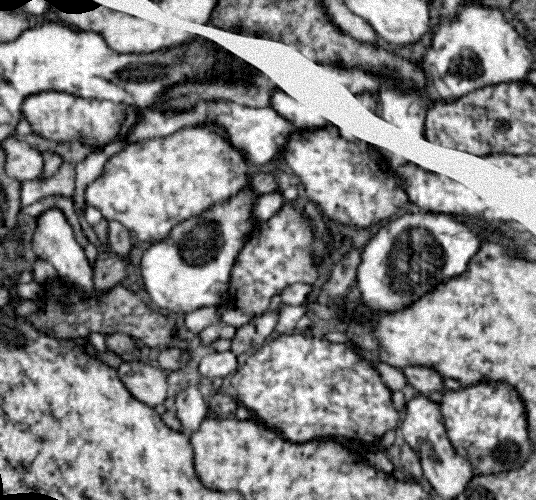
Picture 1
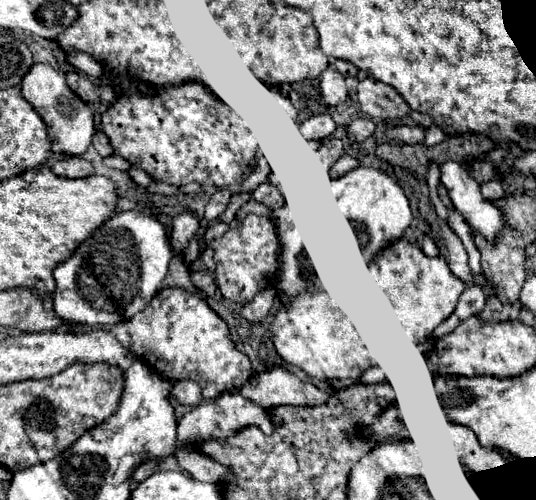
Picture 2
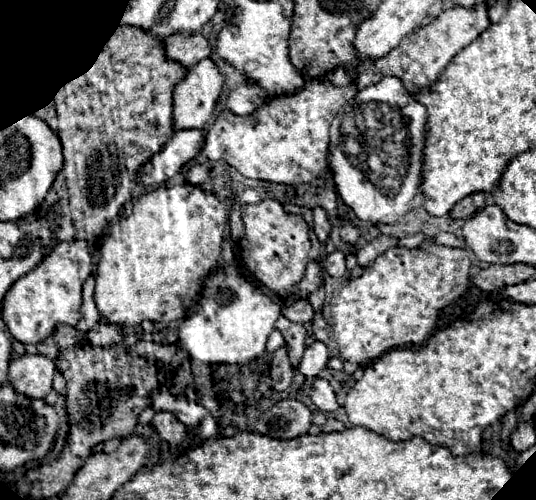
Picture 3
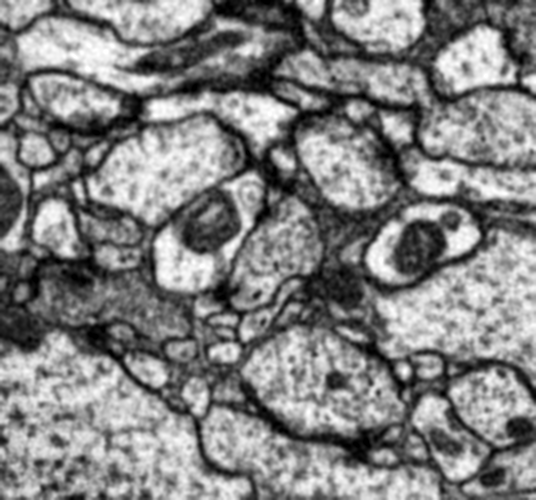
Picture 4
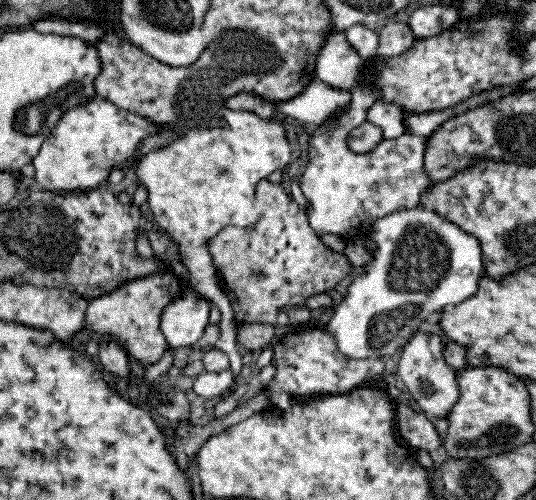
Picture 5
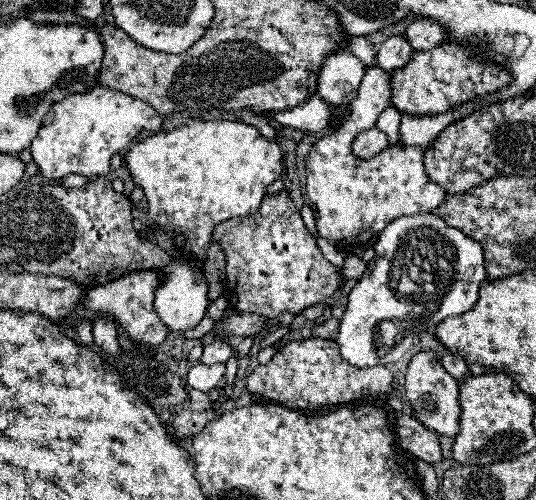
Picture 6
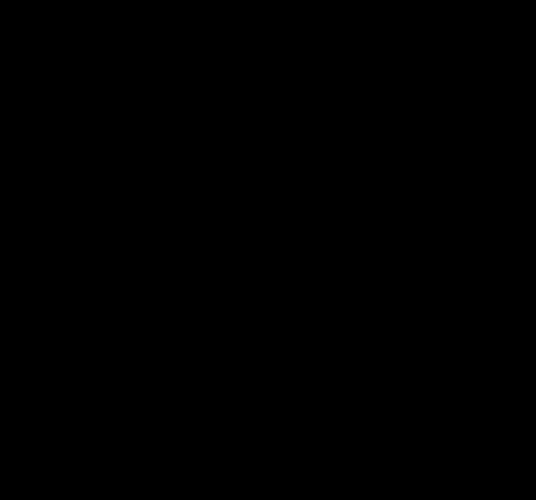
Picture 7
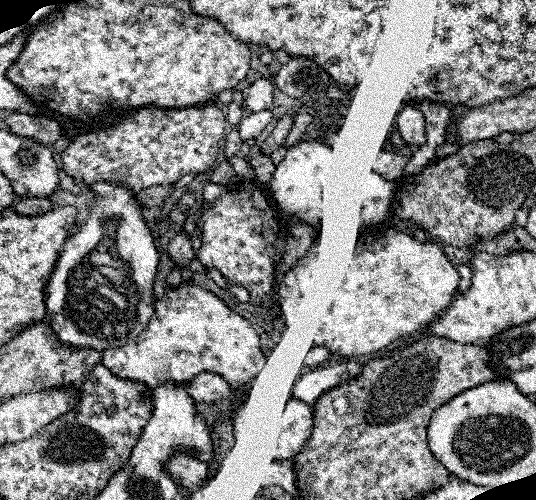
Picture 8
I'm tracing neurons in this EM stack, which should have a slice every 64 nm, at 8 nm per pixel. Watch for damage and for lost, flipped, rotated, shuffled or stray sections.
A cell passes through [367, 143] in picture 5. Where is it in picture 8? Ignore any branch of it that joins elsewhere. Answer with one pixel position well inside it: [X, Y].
[204, 387]

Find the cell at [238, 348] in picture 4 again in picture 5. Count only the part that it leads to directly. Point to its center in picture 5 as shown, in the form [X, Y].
[215, 361]

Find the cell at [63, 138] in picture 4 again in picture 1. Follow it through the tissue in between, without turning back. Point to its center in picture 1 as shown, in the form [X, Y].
[53, 163]

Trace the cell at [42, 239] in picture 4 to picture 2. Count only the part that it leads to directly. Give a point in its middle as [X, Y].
[464, 194]

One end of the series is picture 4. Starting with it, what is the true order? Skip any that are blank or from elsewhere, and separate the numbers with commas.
4, 1, 2, 3, 8, 6, 5

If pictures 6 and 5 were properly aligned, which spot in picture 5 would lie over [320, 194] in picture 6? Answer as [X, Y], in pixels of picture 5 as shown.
[317, 184]

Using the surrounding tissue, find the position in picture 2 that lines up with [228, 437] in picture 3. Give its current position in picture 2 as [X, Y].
[433, 119]

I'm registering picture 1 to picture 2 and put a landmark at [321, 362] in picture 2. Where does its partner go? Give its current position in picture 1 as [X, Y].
[210, 149]

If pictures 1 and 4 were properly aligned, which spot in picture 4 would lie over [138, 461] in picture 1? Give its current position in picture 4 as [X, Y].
[145, 449]

